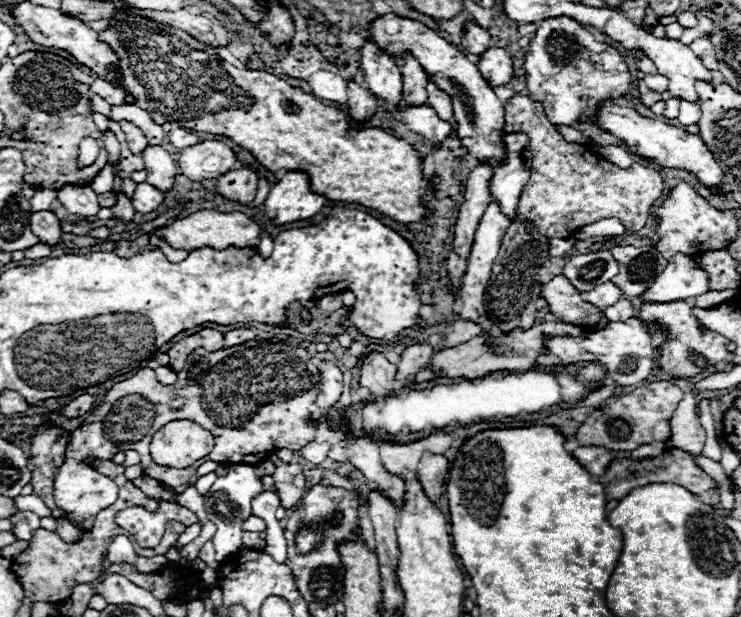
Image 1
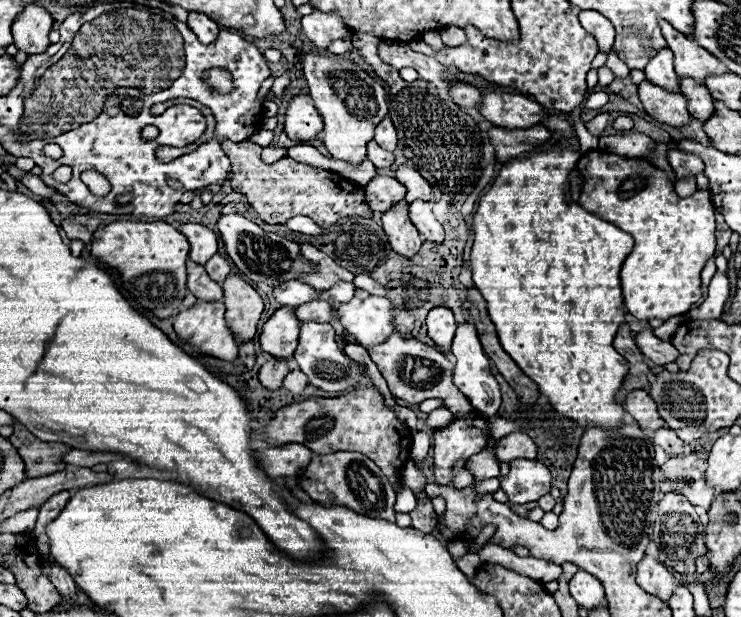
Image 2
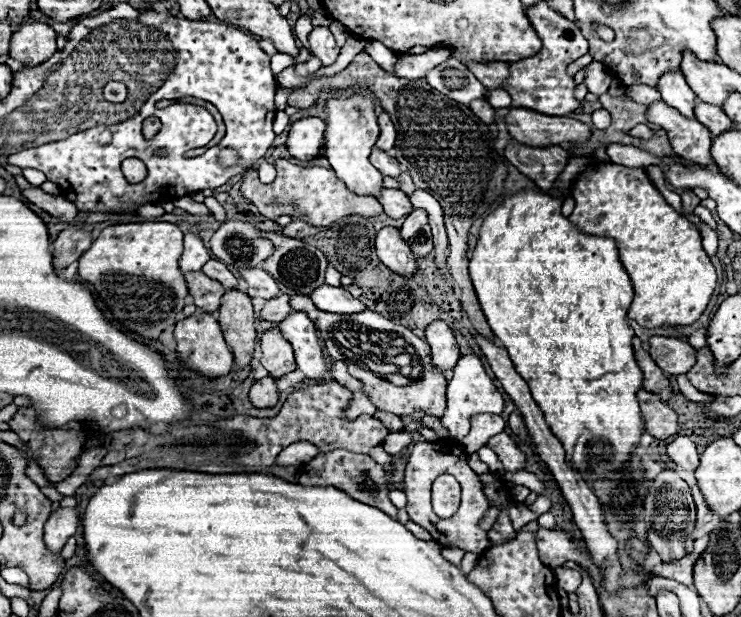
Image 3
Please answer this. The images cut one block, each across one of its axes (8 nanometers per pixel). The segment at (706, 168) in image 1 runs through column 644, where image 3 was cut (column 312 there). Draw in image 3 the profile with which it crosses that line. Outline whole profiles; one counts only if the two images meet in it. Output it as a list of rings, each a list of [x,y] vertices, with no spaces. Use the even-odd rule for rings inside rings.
[[[300,118],[292,124],[286,148],[292,158],[310,160],[324,152],[326,124],[320,118]]]

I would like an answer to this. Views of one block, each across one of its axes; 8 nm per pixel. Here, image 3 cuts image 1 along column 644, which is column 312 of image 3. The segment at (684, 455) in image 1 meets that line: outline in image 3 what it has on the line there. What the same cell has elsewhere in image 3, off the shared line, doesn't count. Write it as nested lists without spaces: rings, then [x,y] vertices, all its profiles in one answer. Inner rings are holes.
[[[332,450],[332,452],[322,452],[314,460],[310,460],[306,466],[302,466],[300,472],[300,484],[304,486],[336,486],[356,498],[358,502],[364,502],[368,506],[376,506],[384,510],[388,516],[396,518],[396,506],[388,498],[388,480],[386,472],[380,464],[376,464],[370,456],[366,454],[356,454],[348,450]]]

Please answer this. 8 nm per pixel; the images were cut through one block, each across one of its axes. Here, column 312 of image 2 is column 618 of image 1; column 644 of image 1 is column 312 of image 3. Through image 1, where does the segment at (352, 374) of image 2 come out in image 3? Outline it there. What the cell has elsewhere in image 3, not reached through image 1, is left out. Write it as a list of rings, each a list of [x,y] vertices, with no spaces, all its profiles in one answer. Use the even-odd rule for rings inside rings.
[[[292,312],[278,324],[280,334],[292,344],[296,352],[296,364],[310,380],[322,380],[328,372],[328,360],[324,358],[320,338],[312,320],[304,312]]]

